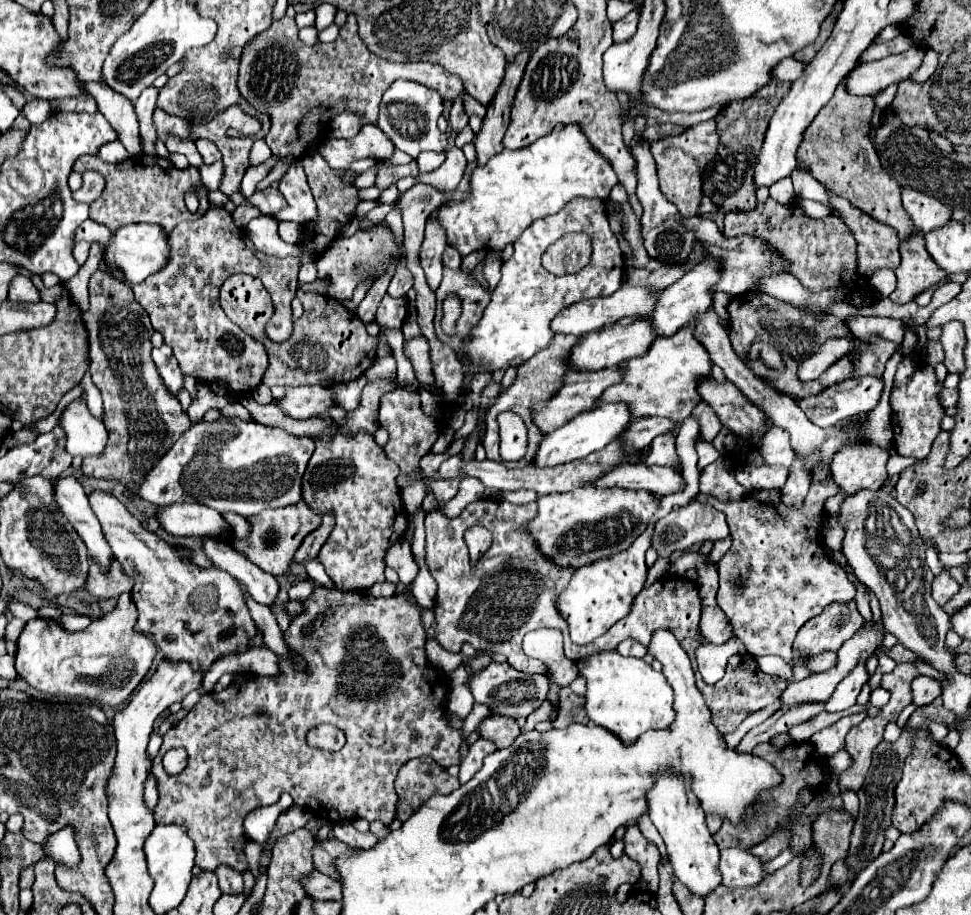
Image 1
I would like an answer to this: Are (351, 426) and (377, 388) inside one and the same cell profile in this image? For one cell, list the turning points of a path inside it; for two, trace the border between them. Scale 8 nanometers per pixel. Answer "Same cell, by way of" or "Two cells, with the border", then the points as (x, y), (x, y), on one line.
Same cell, by way of (365, 411)

